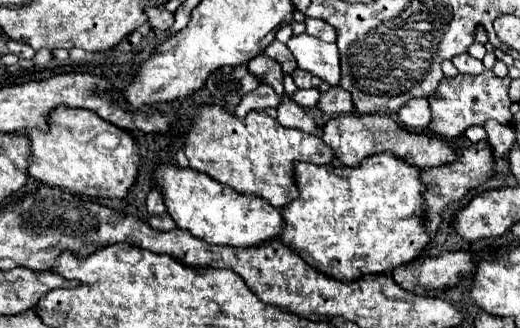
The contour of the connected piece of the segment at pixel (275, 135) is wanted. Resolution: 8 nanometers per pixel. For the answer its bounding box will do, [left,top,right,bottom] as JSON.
[184,106,334,208]

